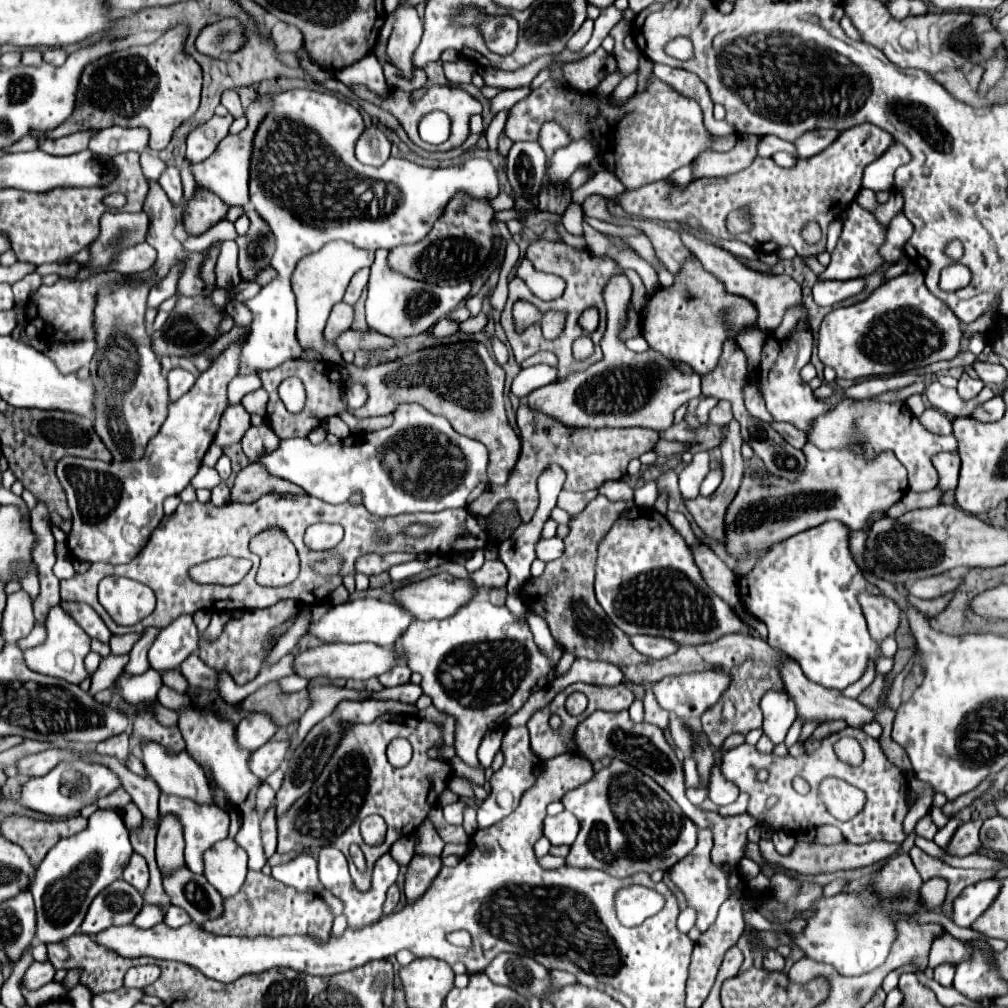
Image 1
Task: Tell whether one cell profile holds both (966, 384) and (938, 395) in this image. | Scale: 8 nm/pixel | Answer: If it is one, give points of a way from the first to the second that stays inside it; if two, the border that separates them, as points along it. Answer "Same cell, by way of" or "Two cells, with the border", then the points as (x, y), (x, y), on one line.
Two cells, with the border (956, 388), (957, 392), (959, 393), (959, 396), (961, 396), (962, 399), (974, 398), (984, 388)

